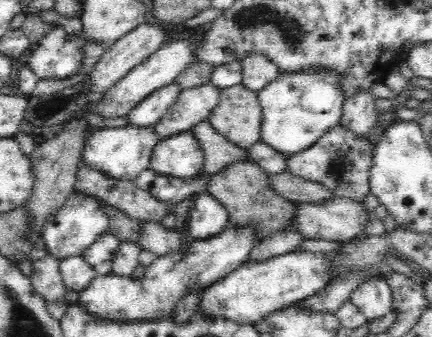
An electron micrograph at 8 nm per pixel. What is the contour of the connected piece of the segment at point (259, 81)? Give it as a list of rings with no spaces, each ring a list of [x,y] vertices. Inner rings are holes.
[[[252,54],[241,61],[243,75],[240,85],[248,90],[258,93],[264,87],[268,87],[273,80],[280,75],[272,60],[268,60],[264,54]]]

